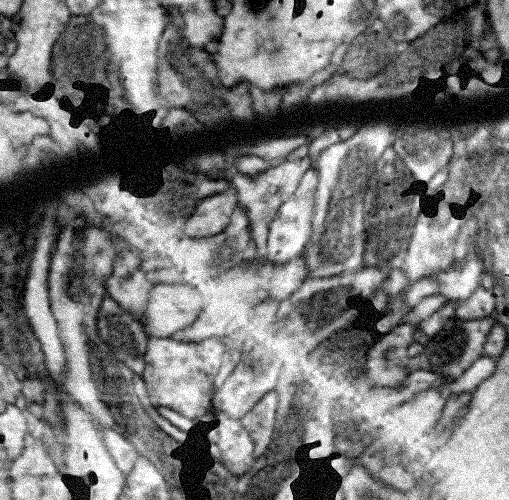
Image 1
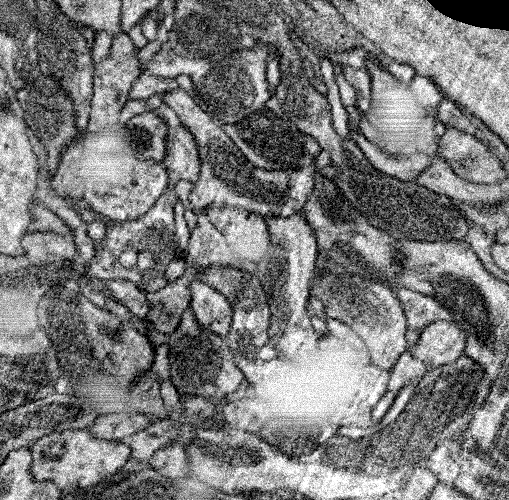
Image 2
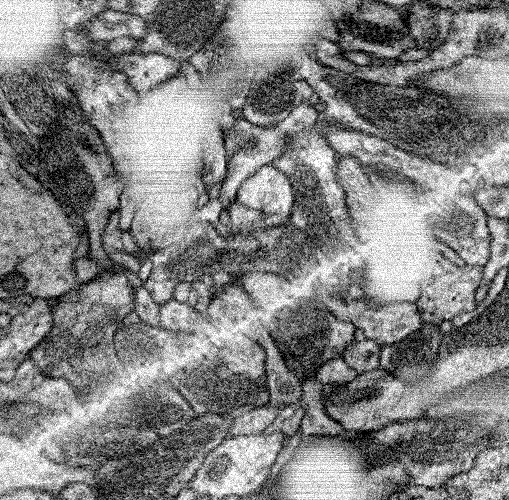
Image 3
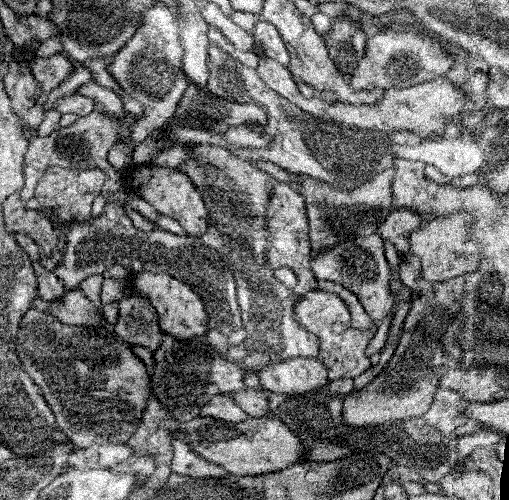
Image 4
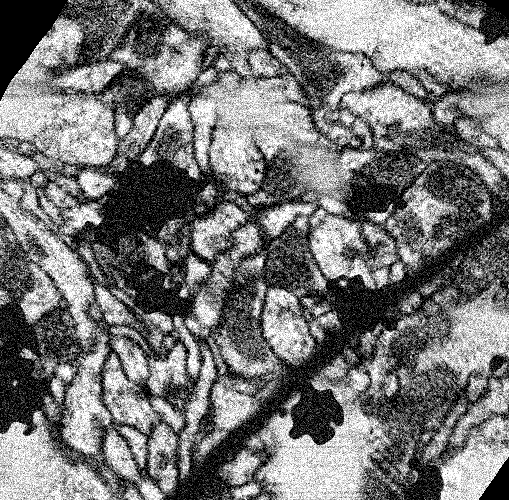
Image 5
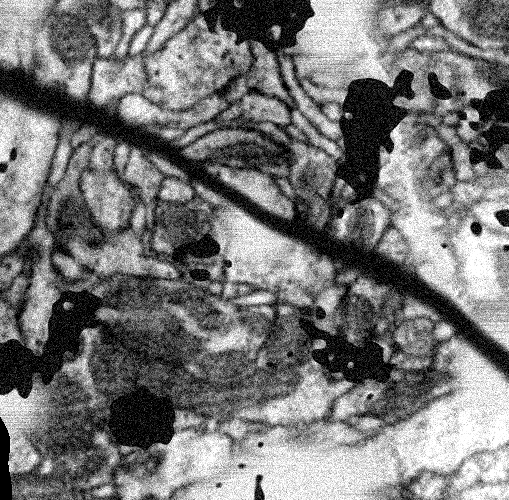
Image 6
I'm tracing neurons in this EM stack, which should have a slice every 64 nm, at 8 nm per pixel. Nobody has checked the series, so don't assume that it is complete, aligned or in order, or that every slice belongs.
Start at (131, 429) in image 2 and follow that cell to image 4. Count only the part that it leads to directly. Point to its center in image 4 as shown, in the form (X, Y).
(94, 457)

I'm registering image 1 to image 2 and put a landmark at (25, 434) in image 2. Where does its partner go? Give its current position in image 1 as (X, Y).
(48, 121)

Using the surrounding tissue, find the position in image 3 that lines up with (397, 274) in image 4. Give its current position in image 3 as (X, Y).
(500, 234)

